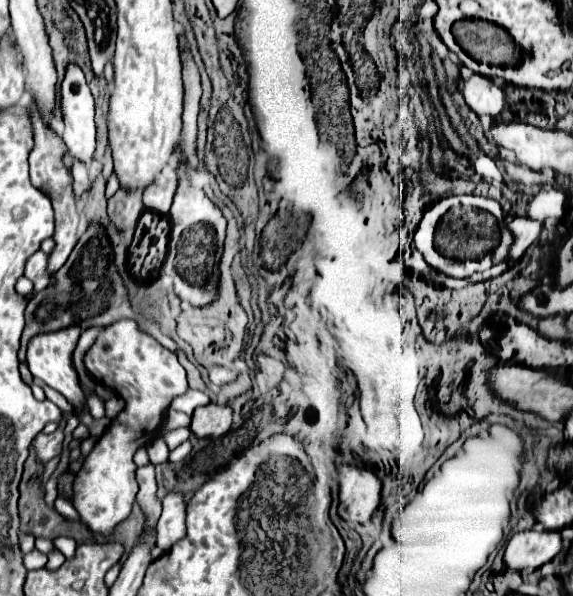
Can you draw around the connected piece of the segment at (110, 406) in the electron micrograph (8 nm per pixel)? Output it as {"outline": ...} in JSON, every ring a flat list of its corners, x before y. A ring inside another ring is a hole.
{"outline":[[113,396,105,402,105,415,108,418,115,418,124,408,125,402,119,396]]}

